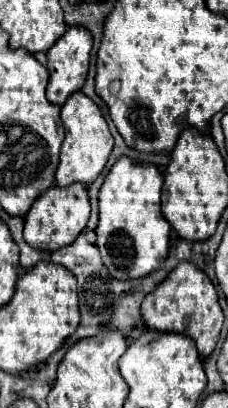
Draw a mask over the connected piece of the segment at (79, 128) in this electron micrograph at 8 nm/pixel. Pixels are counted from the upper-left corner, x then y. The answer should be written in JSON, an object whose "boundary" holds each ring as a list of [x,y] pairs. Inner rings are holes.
{"boundary":[[[76,91],[68,97],[68,101],[62,107],[62,125],[66,131],[66,139],[62,143],[60,165],[56,169],[56,185],[66,187],[76,181],[90,185],[104,169],[108,155],[114,147],[114,139],[108,131],[108,123],[102,117],[100,107],[92,99],[88,99],[82,91]]]}

